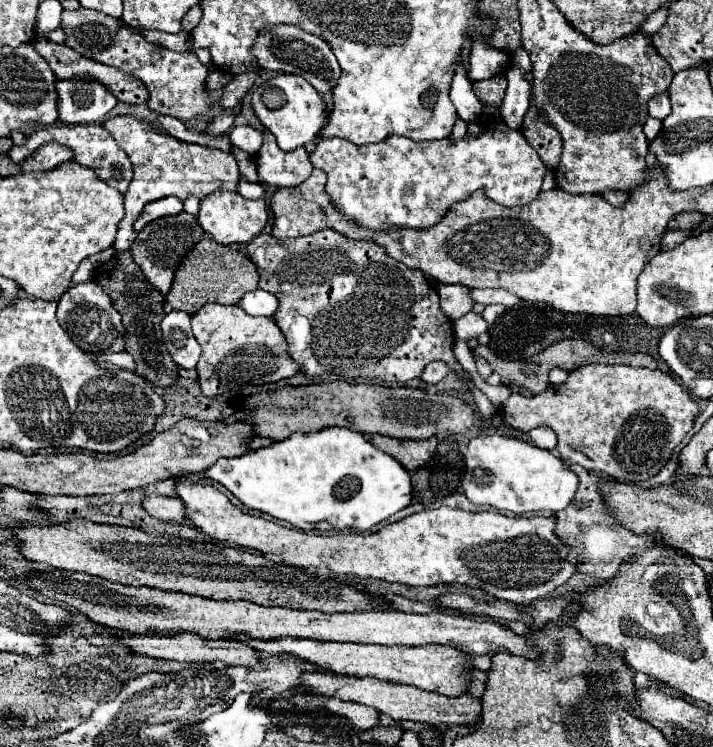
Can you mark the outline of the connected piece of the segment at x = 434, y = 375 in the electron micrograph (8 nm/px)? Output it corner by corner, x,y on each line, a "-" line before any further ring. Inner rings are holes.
432,361
432,363
426,365
426,369
424,369
424,373
420,375
420,379
422,379
424,383
438,383
438,381
442,381
450,371
452,371
452,369
450,369
444,361

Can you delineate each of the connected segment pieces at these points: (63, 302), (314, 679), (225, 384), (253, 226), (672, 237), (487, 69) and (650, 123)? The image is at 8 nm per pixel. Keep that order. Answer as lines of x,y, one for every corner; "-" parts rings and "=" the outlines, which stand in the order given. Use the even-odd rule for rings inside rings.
92,281
80,283
76,287
70,287
58,301
58,321
70,335
70,339
82,349
92,353
120,352
124,351
123,336
125,329
122,317
112,307
110,297
=
308,673
302,677
302,683
310,687
316,695
326,697
338,697
342,701
354,701
364,703
368,707
374,707
380,713
386,713
394,719
412,719
428,725
468,725
476,723
480,719
480,699
474,699
470,693
464,693
462,697
446,697
440,693
430,693
418,687
408,685
392,685
386,681
376,681
372,677
344,677
344,675
332,675
332,673
=
204,305
192,315
192,333
202,347
196,365
198,383
202,393
210,399
226,391
238,391
240,387
282,381
300,371
300,367
288,357
284,337
276,323
268,317
252,317
238,305
=
216,191
214,195
200,201
198,223
216,243
250,243
266,225
266,203
264,199
244,199
238,193
=
668,231
664,237
662,237
662,249
672,249
676,245
680,245
684,239
688,237
688,233
680,233
680,231
=
472,43
470,51
470,65
468,65
468,79
470,81
482,81
488,77
494,77
508,69
510,57
504,51
492,49
484,43
=
648,117
646,123
644,123
646,139
648,139
648,141
654,141
654,139
658,137
660,131
662,131
662,121
660,121
660,119
652,119
652,117

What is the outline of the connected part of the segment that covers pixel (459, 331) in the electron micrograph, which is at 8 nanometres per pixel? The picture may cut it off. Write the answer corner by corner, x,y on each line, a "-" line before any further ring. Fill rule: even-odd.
466,313
458,321
454,321
454,335
458,339
470,341
470,339
476,339
484,331
488,331
488,323
476,313

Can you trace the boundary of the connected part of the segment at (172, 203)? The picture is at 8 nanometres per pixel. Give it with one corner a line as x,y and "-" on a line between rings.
164,197
160,201
154,201
154,203
148,203
142,211
142,215
136,219
134,223
134,229
140,231
144,225
148,225
150,221
154,219
160,219
160,217
166,217
166,215
178,215
184,211
184,205
180,199
176,197

